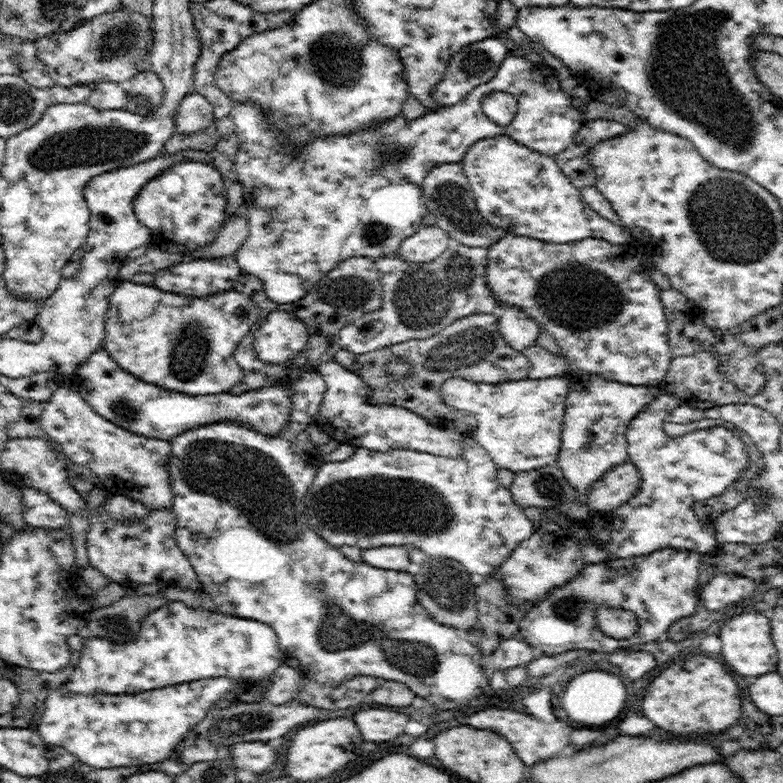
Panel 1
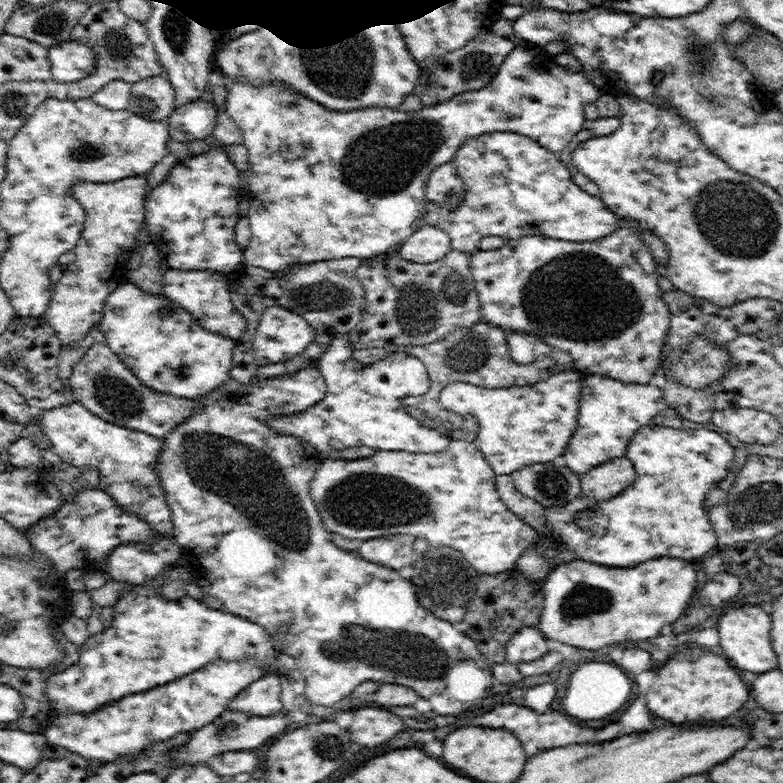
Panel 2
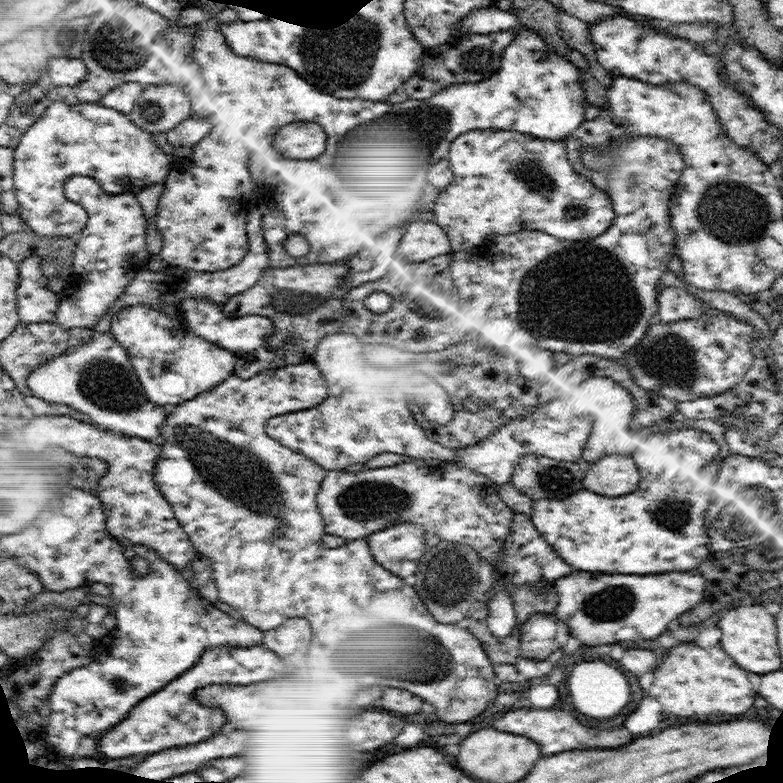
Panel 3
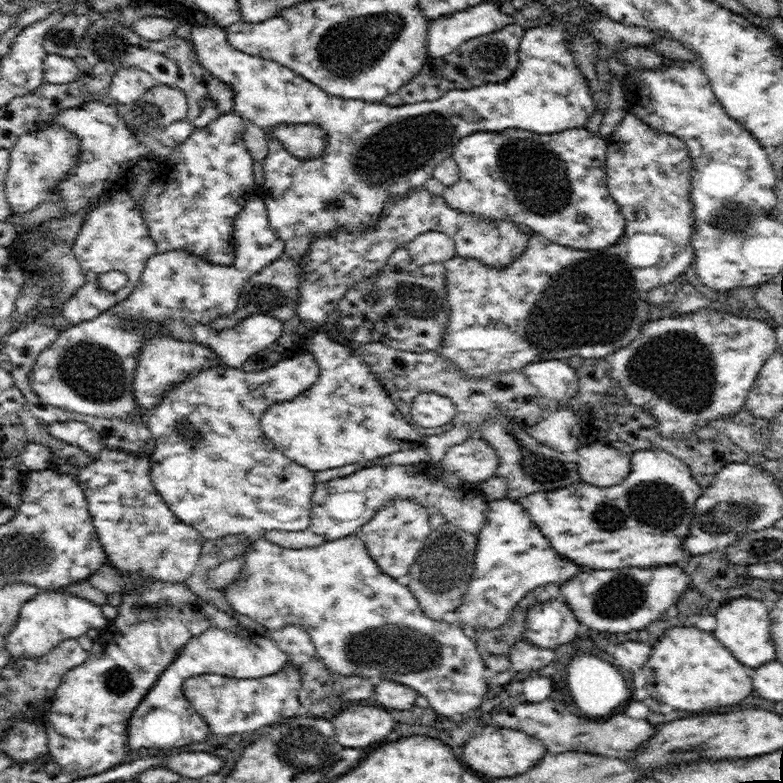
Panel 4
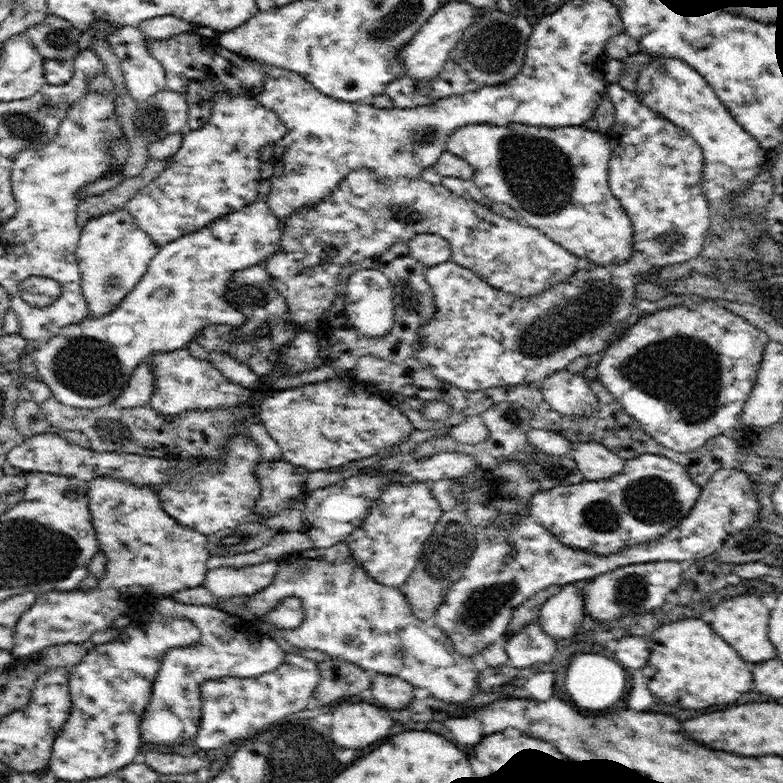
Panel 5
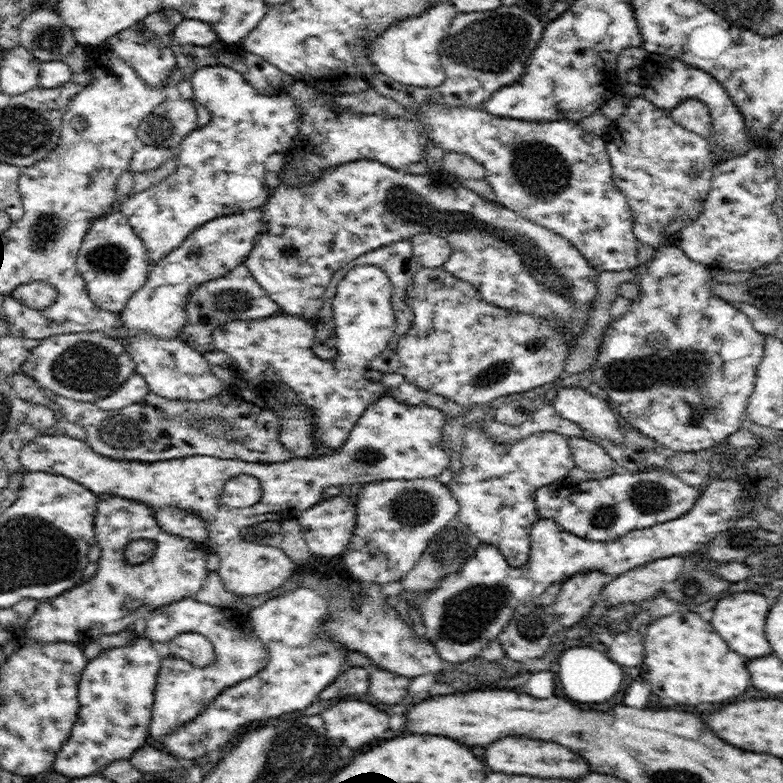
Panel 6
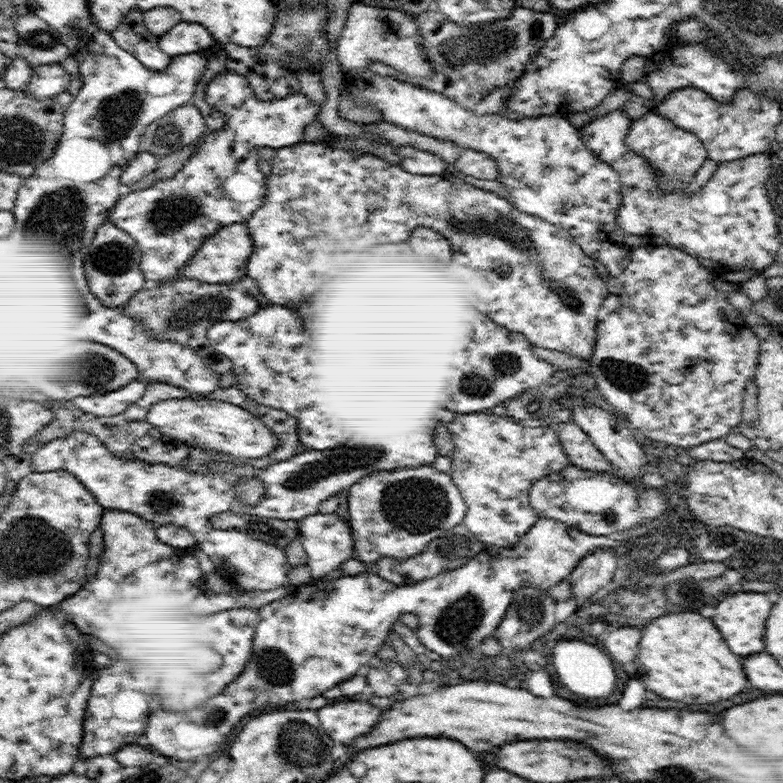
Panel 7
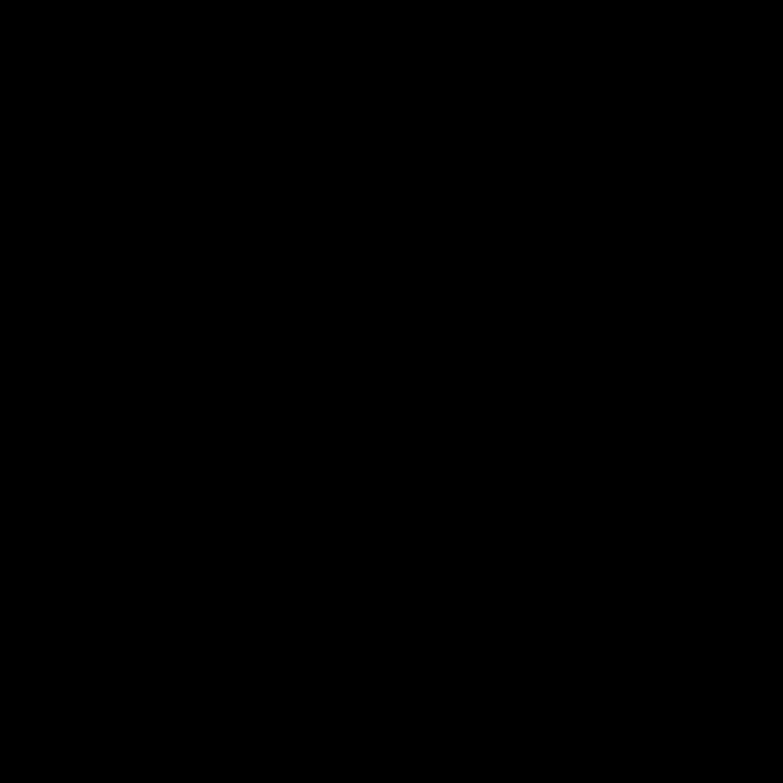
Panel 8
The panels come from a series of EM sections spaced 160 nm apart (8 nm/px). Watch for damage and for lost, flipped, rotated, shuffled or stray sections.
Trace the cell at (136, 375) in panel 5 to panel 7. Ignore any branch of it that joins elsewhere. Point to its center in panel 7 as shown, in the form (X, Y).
(108, 405)

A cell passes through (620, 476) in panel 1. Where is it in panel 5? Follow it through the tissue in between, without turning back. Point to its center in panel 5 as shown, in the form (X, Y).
(597, 462)

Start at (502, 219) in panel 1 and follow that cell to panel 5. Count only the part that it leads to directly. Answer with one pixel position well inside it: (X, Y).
(557, 179)

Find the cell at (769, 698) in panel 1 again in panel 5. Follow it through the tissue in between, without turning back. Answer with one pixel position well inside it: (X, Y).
(774, 678)

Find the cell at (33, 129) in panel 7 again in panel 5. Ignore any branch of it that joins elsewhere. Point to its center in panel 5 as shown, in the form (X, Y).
(30, 123)

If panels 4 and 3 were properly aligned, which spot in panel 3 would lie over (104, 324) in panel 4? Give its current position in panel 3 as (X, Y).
(109, 328)

